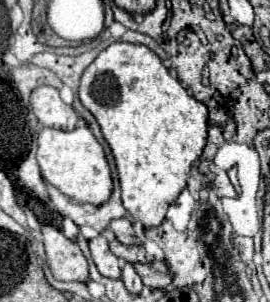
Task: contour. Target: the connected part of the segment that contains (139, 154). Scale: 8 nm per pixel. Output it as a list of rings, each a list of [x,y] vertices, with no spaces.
[[[113,42],[85,68],[79,86],[79,100],[97,118],[103,138],[111,146],[119,172],[123,206],[135,220],[143,222],[145,228],[159,226],[167,208],[187,186],[187,176],[203,152],[209,118],[207,106],[195,100],[181,82],[169,74],[153,50],[129,42]]]

